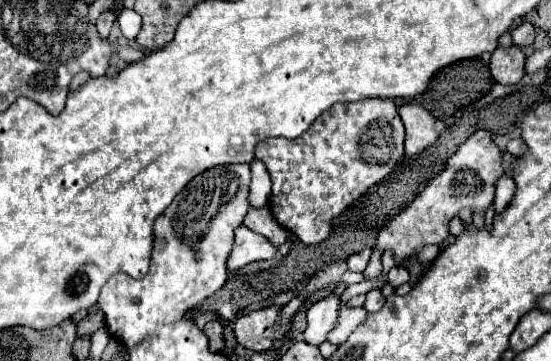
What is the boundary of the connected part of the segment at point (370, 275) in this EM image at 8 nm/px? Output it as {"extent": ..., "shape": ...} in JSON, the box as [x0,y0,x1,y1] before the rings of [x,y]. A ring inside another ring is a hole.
{"extent":[365,252,383,280],"shape":[[[373,252],[367,268],[365,268],[365,280],[375,280],[375,278],[381,278],[381,272],[383,272],[383,266],[381,266],[381,256],[379,252]]]}

